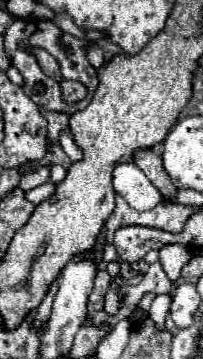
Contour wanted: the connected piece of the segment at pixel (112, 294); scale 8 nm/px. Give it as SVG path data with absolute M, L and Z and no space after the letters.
M111 286L109 294L107 294L107 298L105 298L105 310L107 310L109 314L115 314L115 312L119 310L119 294L117 294L115 288L117 288L117 286Z

